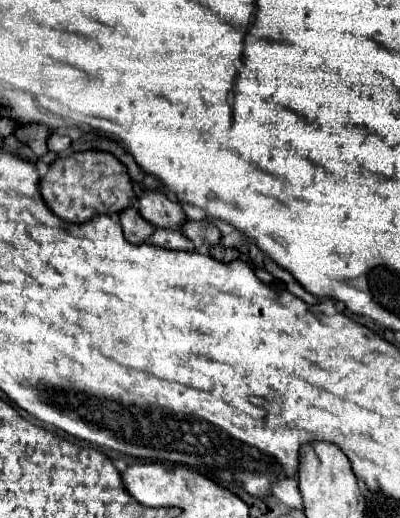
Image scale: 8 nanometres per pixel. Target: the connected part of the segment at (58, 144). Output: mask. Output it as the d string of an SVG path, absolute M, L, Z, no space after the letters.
M51 134L49 140L47 140L47 146L51 152L57 152L57 154L65 154L71 150L71 138L65 134L65 136L59 136L59 134Z

